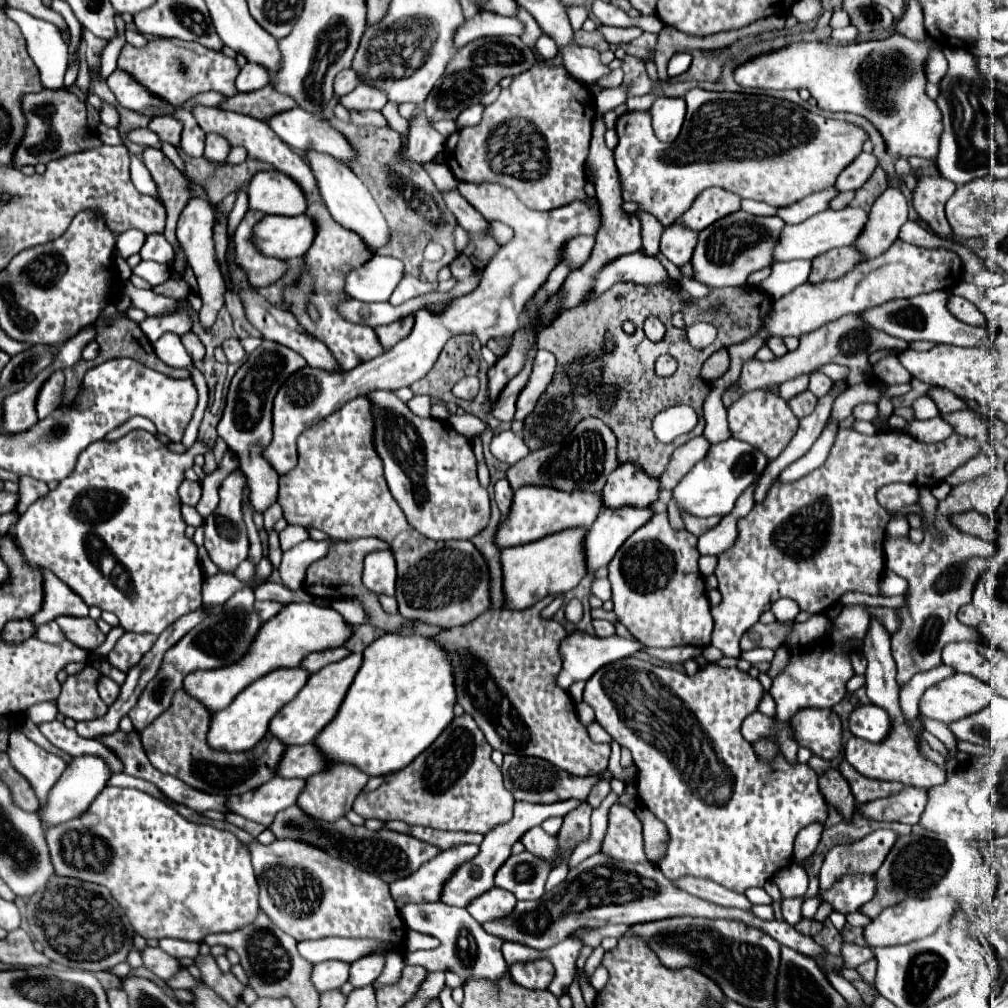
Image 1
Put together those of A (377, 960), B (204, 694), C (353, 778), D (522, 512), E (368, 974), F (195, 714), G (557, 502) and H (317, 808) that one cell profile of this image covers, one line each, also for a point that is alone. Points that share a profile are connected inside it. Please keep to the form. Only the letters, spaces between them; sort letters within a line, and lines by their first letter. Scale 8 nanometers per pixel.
A E
B
C H
D G
F

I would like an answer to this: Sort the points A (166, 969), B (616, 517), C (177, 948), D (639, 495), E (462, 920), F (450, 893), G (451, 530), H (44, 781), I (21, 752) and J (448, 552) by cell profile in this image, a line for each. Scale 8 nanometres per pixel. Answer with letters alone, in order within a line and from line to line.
A
B
C
D
E
F
G
H I
J

